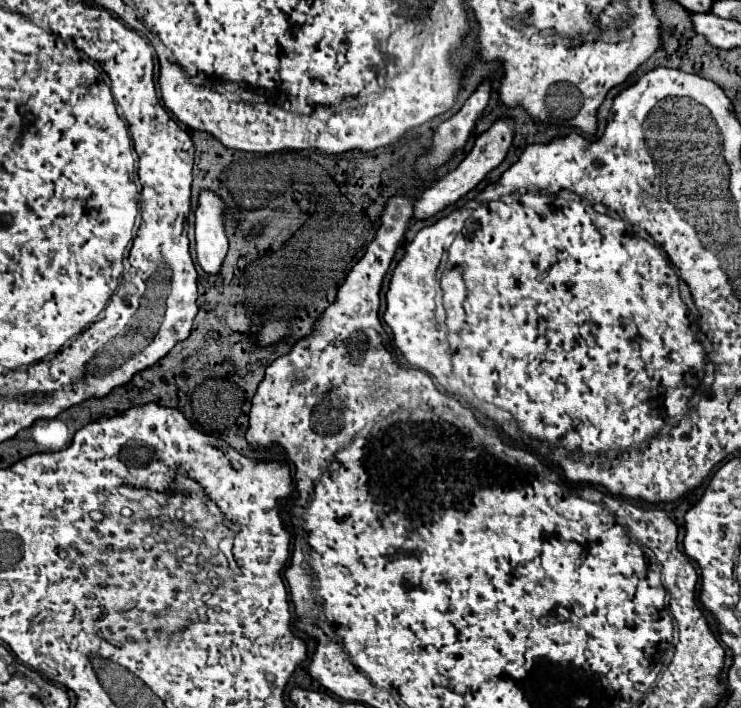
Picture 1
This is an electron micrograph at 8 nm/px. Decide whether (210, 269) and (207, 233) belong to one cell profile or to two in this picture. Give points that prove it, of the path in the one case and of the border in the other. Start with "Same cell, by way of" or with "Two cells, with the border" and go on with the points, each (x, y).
Same cell, by way of (211, 251)

